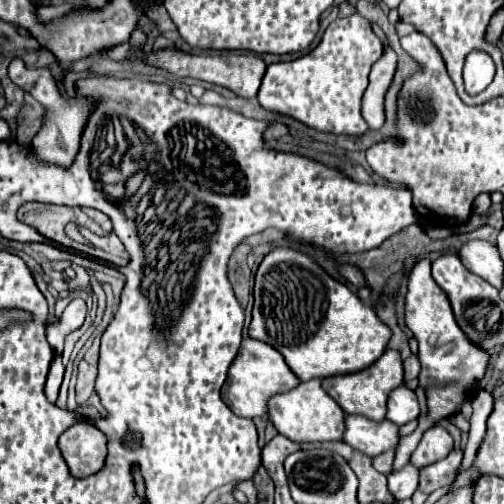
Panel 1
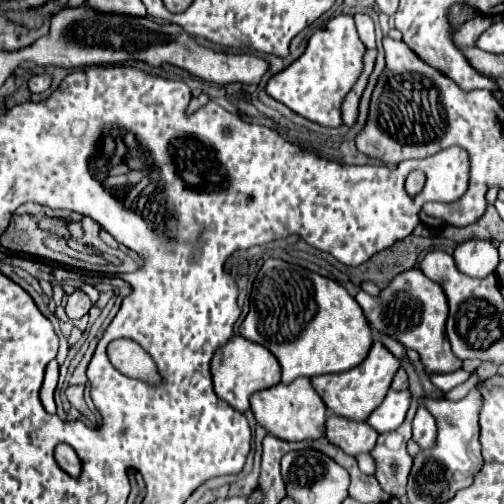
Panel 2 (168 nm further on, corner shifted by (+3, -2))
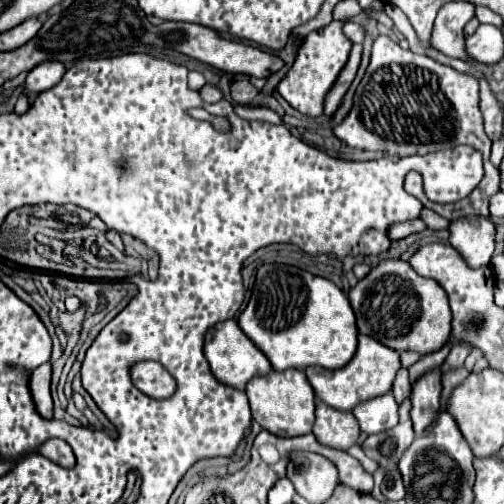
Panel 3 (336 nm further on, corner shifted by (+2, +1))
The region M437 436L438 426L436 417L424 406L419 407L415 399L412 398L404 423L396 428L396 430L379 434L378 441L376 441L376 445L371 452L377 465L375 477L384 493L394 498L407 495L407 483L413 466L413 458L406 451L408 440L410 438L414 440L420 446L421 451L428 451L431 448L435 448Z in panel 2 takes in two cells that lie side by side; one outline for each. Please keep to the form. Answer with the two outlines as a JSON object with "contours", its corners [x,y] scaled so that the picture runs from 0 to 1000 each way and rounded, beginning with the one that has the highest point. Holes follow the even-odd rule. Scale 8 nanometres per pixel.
{"contours":[[[[817,790],[802,839],[786,853],[752,861],[736,897],[748,923],[744,946],[758,974],[774,986],[794,988],[808,982],[819,909],[806,895],[806,881],[819,863],[819,831],[829,808]]],[[[841,806],[827,812],[819,831],[817,873],[833,885],[835,895],[849,895],[863,889],[869,865],[869,845],[865,827]]]]}

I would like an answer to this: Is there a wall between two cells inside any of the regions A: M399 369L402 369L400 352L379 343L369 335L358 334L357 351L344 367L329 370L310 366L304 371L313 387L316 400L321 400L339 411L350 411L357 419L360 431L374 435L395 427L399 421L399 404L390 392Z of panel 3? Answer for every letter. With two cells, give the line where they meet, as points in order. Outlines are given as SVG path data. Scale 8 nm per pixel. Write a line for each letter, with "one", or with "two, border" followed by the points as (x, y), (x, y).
A: two, border (389, 392), (363, 400), (350, 411)

